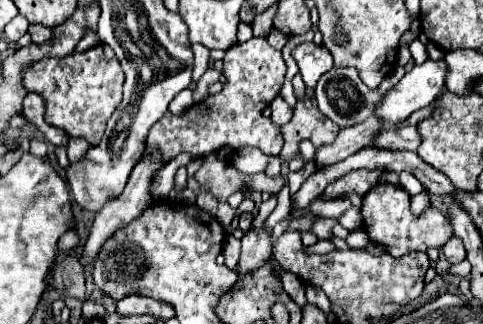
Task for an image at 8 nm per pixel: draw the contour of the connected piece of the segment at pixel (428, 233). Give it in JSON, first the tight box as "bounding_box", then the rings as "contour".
{"bounding_box":[360,182,452,256],"contour":[[[380,182],[372,188],[372,192],[366,192],[360,214],[362,214],[362,224],[368,238],[374,244],[384,246],[386,254],[390,256],[404,256],[412,250],[426,252],[428,248],[440,248],[452,236],[452,224],[448,224],[448,216],[444,216],[434,206],[428,206],[426,212],[420,216],[412,214],[410,194],[406,190],[400,190],[400,186],[394,186],[394,184]]]}

